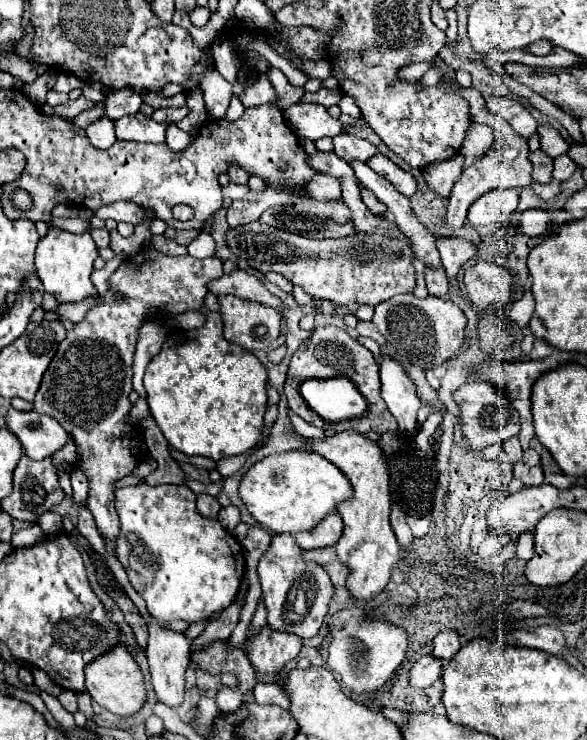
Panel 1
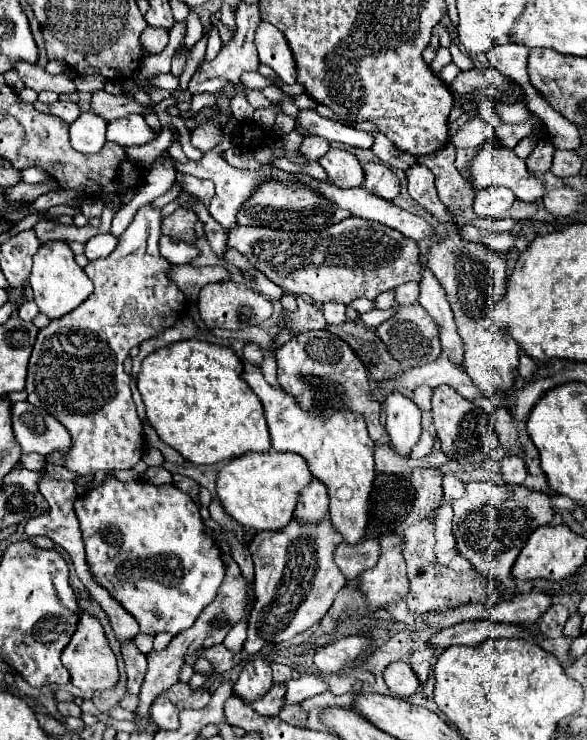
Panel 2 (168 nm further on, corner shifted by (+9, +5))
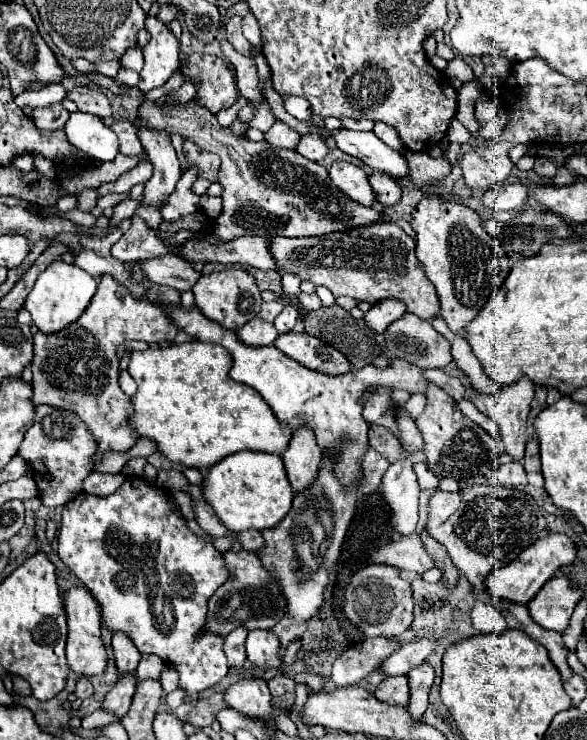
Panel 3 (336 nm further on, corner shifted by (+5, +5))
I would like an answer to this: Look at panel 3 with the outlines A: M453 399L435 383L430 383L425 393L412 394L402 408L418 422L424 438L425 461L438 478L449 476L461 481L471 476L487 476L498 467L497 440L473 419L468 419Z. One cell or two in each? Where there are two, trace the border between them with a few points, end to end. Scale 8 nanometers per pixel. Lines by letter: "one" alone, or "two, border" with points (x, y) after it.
A: two, border (424, 393), (426, 406), (416, 419)

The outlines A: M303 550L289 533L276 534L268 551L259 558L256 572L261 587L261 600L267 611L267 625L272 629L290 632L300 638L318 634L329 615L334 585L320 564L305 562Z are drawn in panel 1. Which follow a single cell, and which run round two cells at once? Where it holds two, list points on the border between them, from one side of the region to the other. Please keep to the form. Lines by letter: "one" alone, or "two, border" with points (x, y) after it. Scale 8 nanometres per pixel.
A: one

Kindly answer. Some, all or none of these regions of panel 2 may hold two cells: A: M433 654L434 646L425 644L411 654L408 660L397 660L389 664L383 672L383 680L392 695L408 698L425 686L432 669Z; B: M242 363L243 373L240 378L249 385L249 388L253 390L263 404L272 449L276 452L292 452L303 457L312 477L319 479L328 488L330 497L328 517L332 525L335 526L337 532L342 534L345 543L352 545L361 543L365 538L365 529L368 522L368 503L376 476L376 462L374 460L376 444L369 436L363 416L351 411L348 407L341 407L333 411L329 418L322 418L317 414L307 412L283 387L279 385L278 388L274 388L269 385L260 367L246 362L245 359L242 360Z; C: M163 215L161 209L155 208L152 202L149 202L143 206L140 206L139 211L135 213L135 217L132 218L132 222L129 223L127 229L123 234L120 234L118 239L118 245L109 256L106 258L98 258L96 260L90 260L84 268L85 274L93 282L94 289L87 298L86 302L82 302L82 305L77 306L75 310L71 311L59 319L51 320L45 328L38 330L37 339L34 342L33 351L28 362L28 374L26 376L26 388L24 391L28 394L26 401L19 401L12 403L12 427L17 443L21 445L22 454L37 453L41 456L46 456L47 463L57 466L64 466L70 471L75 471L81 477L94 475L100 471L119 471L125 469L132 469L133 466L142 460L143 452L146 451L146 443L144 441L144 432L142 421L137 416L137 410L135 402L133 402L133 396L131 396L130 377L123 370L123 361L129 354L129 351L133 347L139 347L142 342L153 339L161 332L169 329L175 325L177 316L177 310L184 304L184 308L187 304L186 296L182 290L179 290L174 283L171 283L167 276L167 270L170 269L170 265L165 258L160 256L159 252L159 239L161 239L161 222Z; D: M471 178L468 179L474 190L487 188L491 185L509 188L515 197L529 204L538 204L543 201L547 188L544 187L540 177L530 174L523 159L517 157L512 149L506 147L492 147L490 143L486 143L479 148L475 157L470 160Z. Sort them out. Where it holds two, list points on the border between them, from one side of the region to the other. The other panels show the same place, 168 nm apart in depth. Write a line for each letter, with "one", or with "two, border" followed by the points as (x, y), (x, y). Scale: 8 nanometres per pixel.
A: two, border (407, 660), (414, 673), (420, 686)
B: one
C: two, border (25, 401), (53, 415), (72, 439), (71, 447), (63, 454), (52, 452), (46, 456)
D: one

